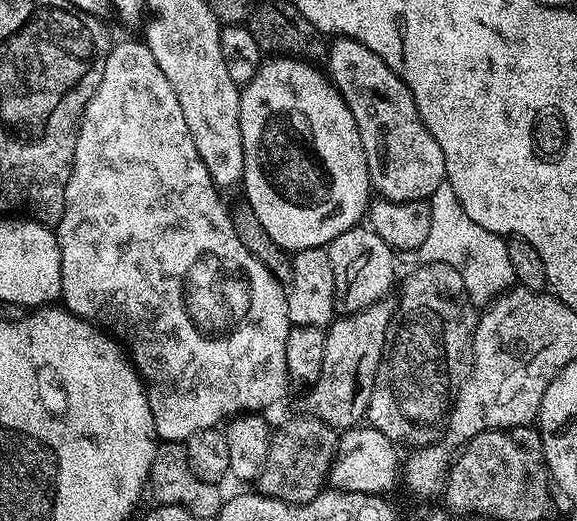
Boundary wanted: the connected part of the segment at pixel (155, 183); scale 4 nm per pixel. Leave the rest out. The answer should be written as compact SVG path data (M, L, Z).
M141 40L122 41L119 45L117 42L104 63L104 79L86 104L82 122L78 124L76 155L66 188L66 206L62 221L56 226L62 276L60 301L69 313L76 314L103 331L109 331L124 346L146 386L154 431L162 441L185 443L189 437L196 435L196 431L213 429L221 426L227 419L244 413L266 411L262 409L273 403L274 389L282 389L291 384L286 363L286 340L292 328L286 302L287 290L283 282L278 281L268 271L268 267L264 267L264 263L260 263L256 255L252 255L252 251L244 247L244 243L240 243L231 210L228 205L226 209L221 196L223 194L215 185L212 175L208 175L208 167L204 167L204 159L200 159L200 151L196 151L196 143L192 143L192 131L188 131L184 111L180 111L180 99L176 99L176 91L172 91L168 75L160 71L160 63L152 59L150 48Z

